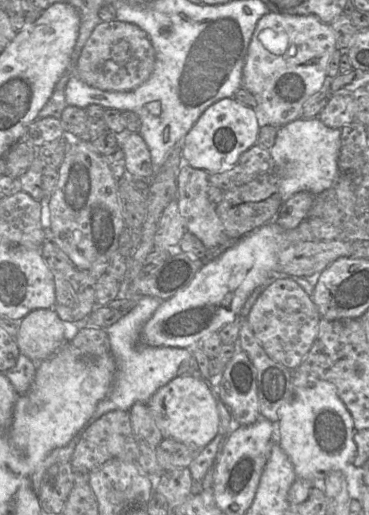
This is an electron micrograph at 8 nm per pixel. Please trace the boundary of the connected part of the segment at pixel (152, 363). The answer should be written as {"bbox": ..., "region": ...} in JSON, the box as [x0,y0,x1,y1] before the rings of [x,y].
{"bbox":[92,296,191,421],"region":[[[152,296],[141,297],[132,310],[105,329],[116,363],[116,374],[109,394],[98,403],[92,421],[110,411],[129,411],[137,402],[147,403],[159,388],[178,376],[179,365],[191,357],[187,348],[151,346],[142,341],[143,326],[161,302],[162,300]]]}

